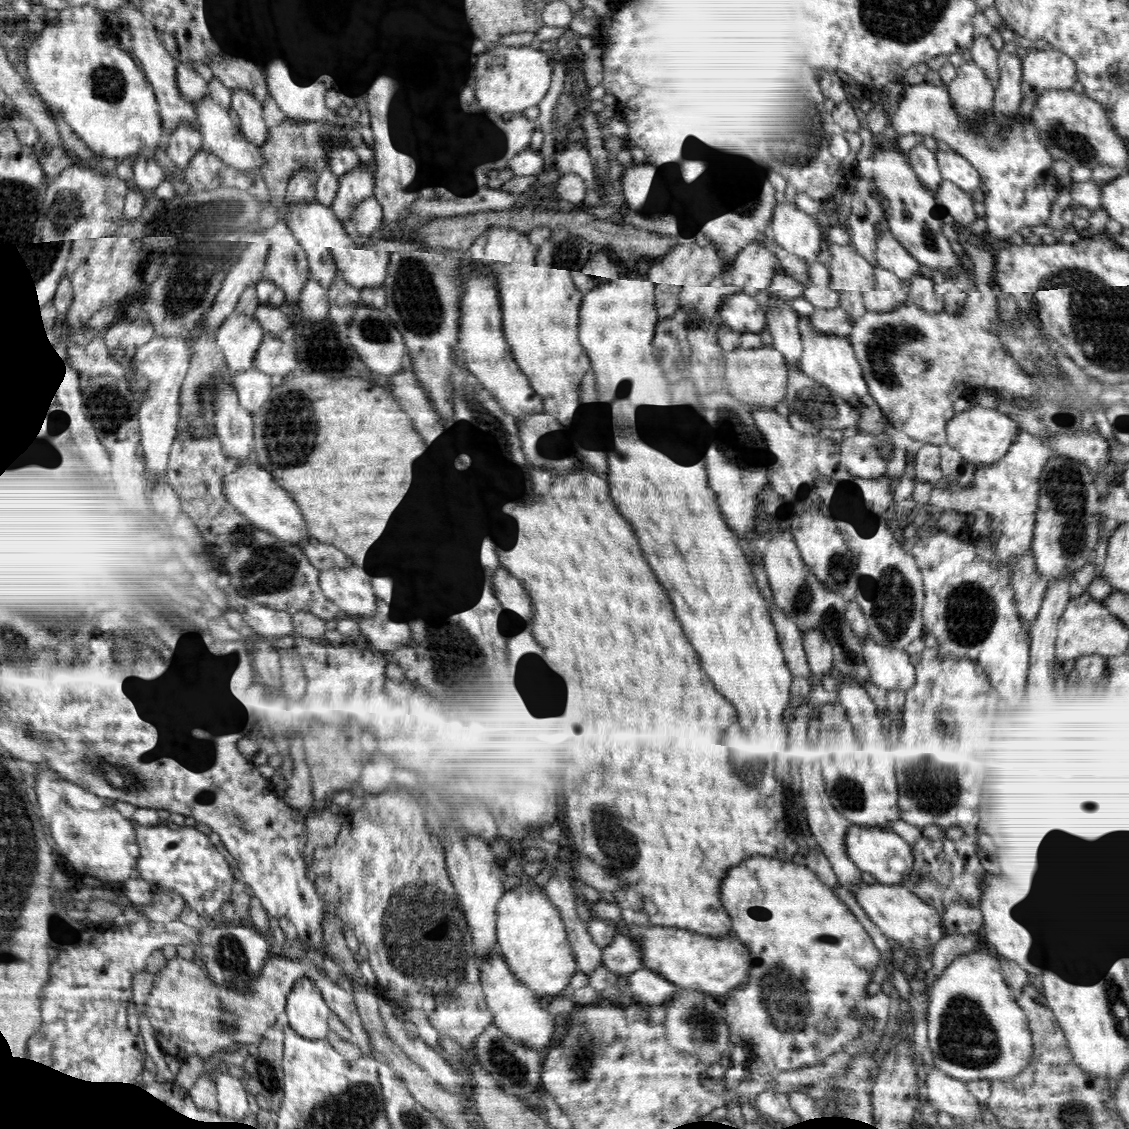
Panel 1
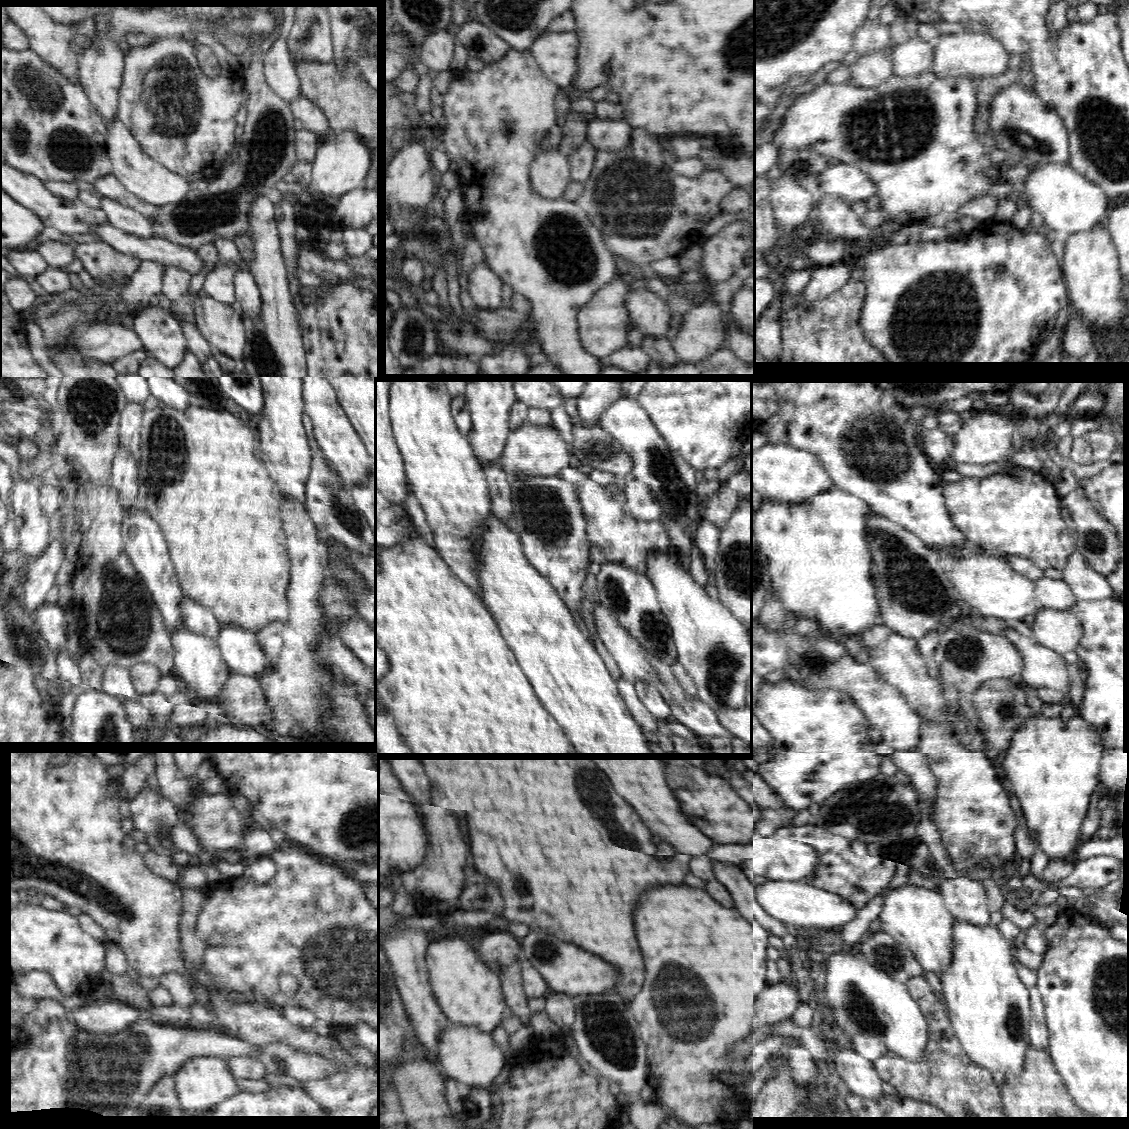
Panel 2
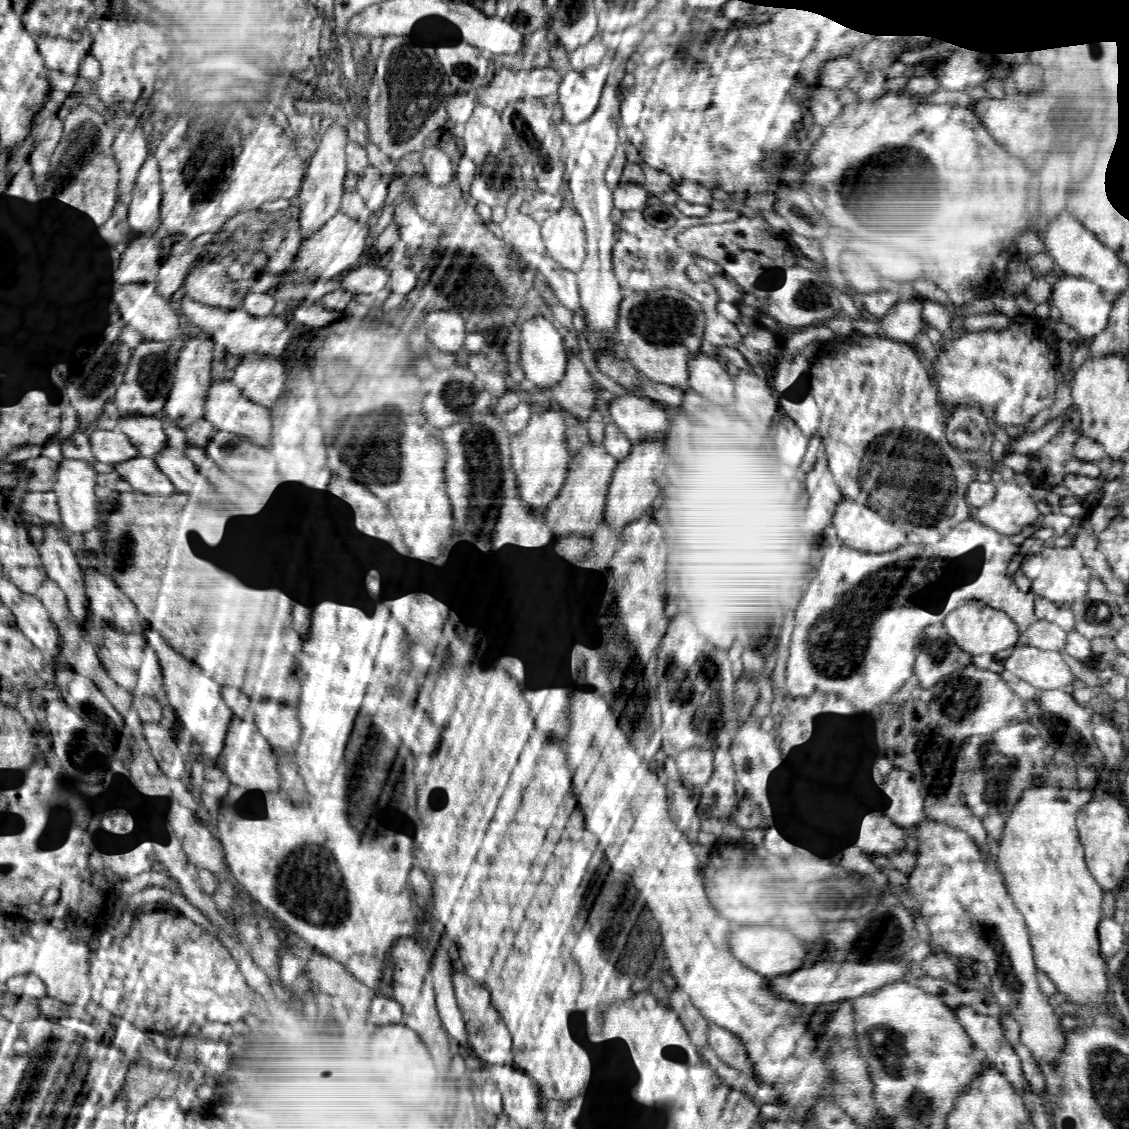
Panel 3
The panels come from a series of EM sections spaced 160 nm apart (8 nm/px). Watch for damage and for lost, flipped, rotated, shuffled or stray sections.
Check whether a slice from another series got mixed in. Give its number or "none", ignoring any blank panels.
none

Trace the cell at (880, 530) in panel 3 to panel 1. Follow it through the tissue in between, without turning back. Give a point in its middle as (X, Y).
(982, 434)

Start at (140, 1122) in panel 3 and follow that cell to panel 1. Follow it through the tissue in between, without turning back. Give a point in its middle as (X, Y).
(307, 1010)

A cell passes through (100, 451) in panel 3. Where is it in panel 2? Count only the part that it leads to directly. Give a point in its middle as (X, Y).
(153, 372)

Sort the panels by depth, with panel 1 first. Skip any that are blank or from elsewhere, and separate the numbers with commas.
1, 2, 3

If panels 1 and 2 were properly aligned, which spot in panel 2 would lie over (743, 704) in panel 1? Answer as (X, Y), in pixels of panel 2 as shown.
(578, 727)

